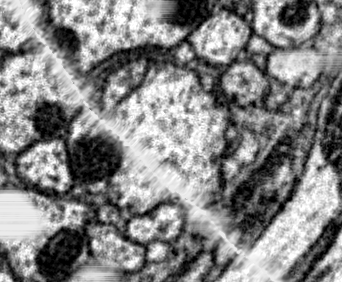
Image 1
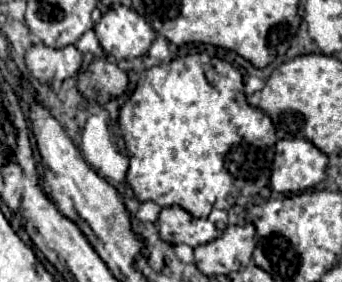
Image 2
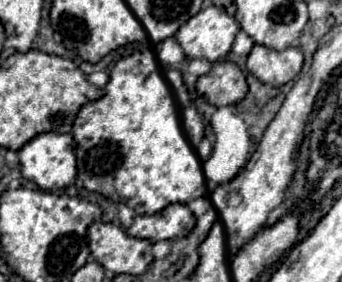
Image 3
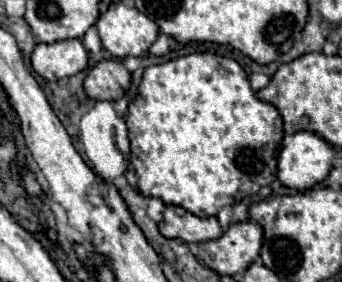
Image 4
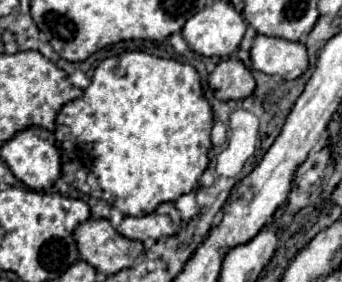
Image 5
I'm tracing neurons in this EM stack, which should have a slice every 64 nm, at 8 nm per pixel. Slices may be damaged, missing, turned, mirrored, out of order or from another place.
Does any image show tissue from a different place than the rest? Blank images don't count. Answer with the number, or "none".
none

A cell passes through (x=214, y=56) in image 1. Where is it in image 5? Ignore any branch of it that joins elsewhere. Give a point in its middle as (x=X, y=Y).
(x=216, y=31)

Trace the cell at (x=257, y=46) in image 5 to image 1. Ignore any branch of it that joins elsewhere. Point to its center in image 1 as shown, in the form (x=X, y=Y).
(x=301, y=68)

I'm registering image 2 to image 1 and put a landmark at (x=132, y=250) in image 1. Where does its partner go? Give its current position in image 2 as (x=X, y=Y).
(x=206, y=253)

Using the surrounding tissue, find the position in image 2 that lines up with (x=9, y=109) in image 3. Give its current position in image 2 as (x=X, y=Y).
(x=341, y=112)

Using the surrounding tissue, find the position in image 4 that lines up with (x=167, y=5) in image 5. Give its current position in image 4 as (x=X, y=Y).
(x=174, y=5)

